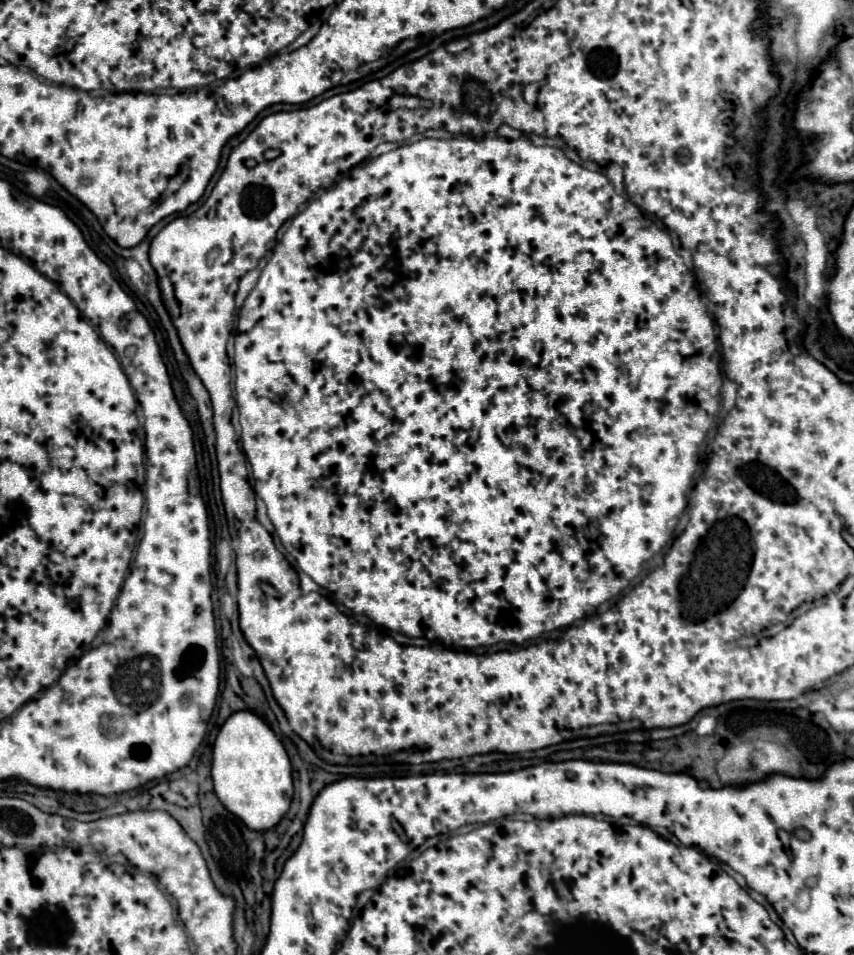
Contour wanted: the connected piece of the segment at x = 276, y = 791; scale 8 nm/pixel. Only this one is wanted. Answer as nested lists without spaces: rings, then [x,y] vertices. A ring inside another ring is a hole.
[[[234,712],[218,732],[212,760],[214,792],[224,808],[236,814],[250,830],[270,830],[288,812],[294,786],[292,766],[282,742],[254,712]]]

